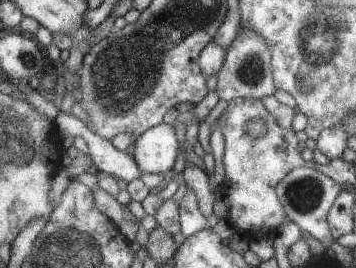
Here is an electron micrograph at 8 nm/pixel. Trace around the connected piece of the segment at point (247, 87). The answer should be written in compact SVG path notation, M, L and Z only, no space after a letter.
M240 30L226 51L221 69L215 74L217 87L214 90L219 101L227 104L239 97L260 99L271 95L275 88L271 77L271 58L265 42L253 30Z

